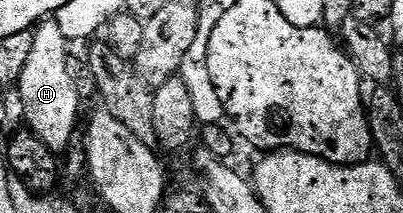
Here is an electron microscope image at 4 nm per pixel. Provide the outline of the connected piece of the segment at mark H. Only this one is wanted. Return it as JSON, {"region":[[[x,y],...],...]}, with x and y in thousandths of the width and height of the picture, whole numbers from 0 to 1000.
{"region":[[[117,80],[82,131],[84,211],[79,254],[69,268],[69,305],[60,315],[60,343],[50,380],[40,394],[40,423],[60,455],[60,531],[65,535],[65,596],[119,681],[139,718],[154,718],[154,704],[174,671],[174,648],[184,634],[184,592],[194,577],[194,408],[184,394],[184,371],[174,357],[174,296],[164,282],[164,221],[169,192],[159,174],[159,136],[149,136],[141,85]]]}

